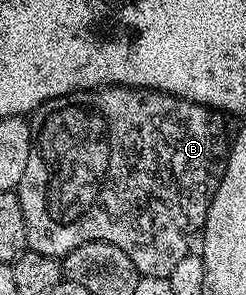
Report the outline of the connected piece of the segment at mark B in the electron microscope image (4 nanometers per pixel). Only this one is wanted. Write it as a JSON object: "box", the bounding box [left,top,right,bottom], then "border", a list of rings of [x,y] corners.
{"box":[16,85,230,278],"border":[[[108,85],[97,89],[87,89],[44,103],[32,114],[28,167],[24,167],[24,175],[16,190],[20,199],[20,208],[24,211],[24,223],[28,227],[27,250],[61,259],[84,243],[103,241],[112,243],[112,247],[120,247],[120,251],[124,251],[124,255],[128,255],[128,259],[132,259],[132,263],[141,276],[169,278],[172,267],[176,267],[176,263],[180,263],[180,259],[190,256],[188,239],[194,232],[202,231],[202,226],[206,223],[208,207],[220,187],[220,179],[226,170],[226,158],[230,156],[228,133],[226,137],[226,121],[227,118],[223,114],[209,109],[207,105],[173,97],[171,93],[161,93],[159,89],[129,89],[126,85]]]}

